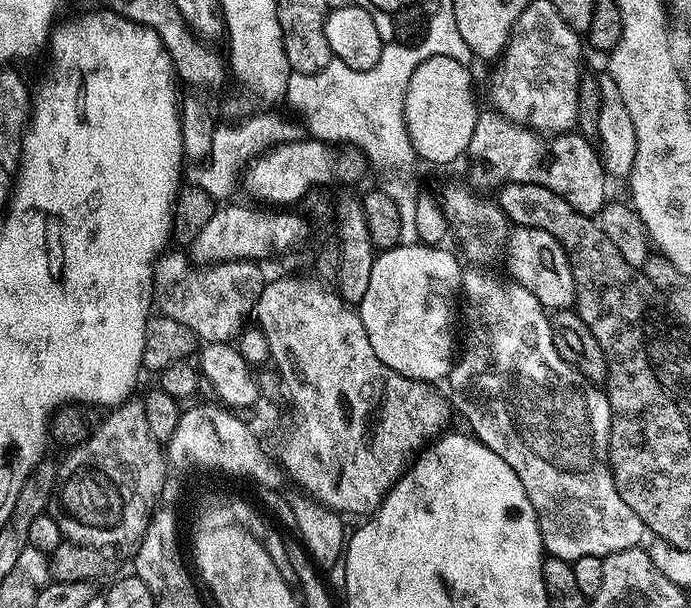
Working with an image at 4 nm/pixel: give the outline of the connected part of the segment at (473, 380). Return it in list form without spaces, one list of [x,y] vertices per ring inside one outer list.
[[[468,267],[462,272],[464,349],[461,352],[459,349],[458,359],[446,377],[447,383],[452,383],[453,409],[464,415],[465,422],[472,427],[469,428],[471,435],[494,450],[494,454],[518,474],[518,482],[522,482],[522,490],[526,490],[526,498],[530,498],[530,506],[534,506],[548,556],[577,562],[587,556],[603,558],[643,545],[646,529],[642,518],[622,502],[612,470],[602,455],[602,446],[607,445],[610,434],[611,415],[588,416],[599,408],[607,409],[607,391],[587,380],[558,354],[548,325],[549,313],[530,290],[511,278],[495,276],[487,267]]]

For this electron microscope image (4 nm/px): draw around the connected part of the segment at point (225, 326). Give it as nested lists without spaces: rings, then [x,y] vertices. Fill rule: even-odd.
[[[168,250],[156,261],[152,279],[152,299],[159,315],[185,323],[200,342],[229,343],[235,341],[244,319],[253,315],[266,283],[259,263],[231,260],[225,264],[191,266],[187,255]]]

